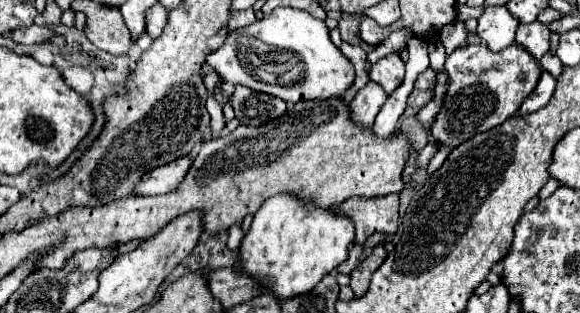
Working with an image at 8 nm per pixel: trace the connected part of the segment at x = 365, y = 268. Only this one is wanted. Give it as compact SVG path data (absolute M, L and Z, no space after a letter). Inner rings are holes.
M382 245L374 247L374 251L350 273L350 287L354 291L356 297L362 297L366 291L368 291L368 285L370 285L370 277L372 273L384 263L386 259L386 249Z

